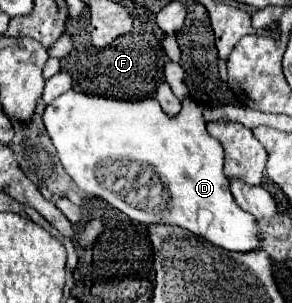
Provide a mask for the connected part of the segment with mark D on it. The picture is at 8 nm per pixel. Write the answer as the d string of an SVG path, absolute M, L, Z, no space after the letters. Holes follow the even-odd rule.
M68 90L58 96L54 104L46 106L42 122L64 170L78 188L102 200L110 200L114 208L134 222L146 226L158 222L176 224L206 238L214 246L232 252L262 250L256 218L234 202L234 196L228 190L228 178L222 172L222 146L206 132L202 106L194 100L186 98L182 102L182 112L168 118L154 98L124 102ZM118 160L122 160L122 164L146 164L168 192L166 208L160 208L158 212L134 212L134 204L114 200L114 188L106 184L102 168L110 168L110 164L118 164Z

